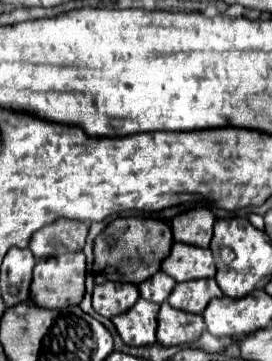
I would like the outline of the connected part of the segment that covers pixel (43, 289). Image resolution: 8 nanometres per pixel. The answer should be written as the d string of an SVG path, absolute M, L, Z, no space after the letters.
M82 251L40 259L34 267L30 299L48 309L78 305L84 295L86 257Z

